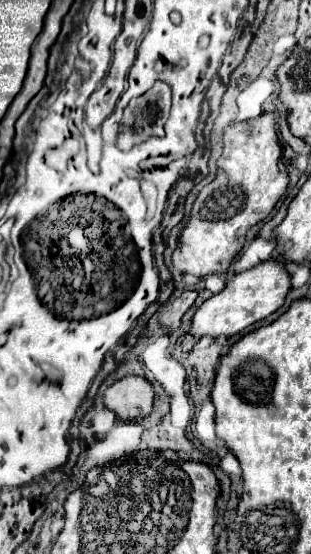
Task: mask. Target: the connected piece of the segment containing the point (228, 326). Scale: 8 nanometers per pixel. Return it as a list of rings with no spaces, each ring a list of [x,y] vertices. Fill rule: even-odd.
[[[271,258],[267,262],[261,262],[257,266],[253,266],[251,270],[245,270],[241,274],[235,274],[227,284],[225,288],[207,298],[193,314],[193,320],[191,320],[191,328],[189,328],[189,334],[193,338],[203,338],[203,336],[211,336],[211,338],[219,338],[219,336],[233,336],[241,330],[245,330],[247,326],[255,324],[257,320],[263,320],[267,318],[271,312],[275,312],[287,292],[289,292],[291,284],[289,284],[289,274],[287,270],[283,268],[283,264],[277,262],[277,258]]]

